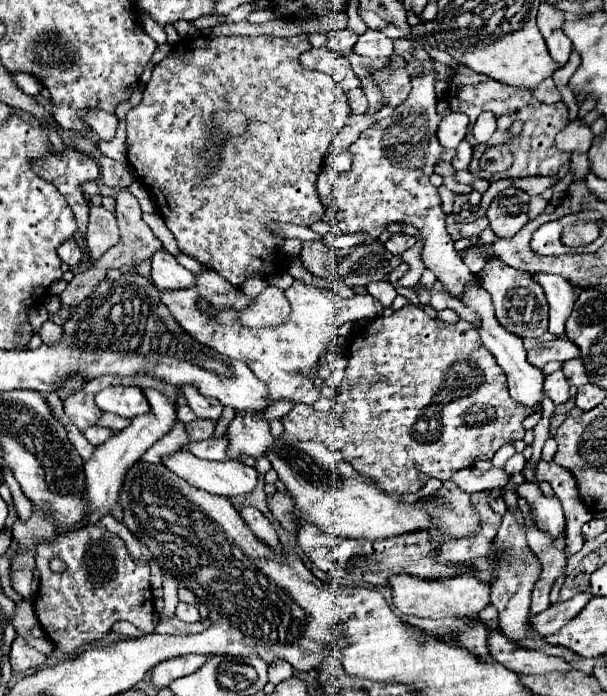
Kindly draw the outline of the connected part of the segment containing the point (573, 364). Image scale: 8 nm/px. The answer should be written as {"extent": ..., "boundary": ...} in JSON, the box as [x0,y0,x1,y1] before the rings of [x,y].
{"extent":[563,360,589,388],"boundary":[[[569,360],[569,362],[565,362],[563,364],[563,374],[567,376],[569,384],[575,386],[575,388],[579,388],[579,386],[583,386],[583,384],[589,382],[589,376],[587,376],[585,366],[583,366],[581,360]]]}

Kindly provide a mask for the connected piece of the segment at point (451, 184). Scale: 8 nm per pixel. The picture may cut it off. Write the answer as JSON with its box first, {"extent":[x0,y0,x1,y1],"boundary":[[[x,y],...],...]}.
{"extent":[435,150,473,194],"boundary":[[[445,150],[435,166],[435,172],[443,176],[443,184],[453,192],[453,194],[469,194],[473,188],[471,186],[465,186],[465,184],[459,184],[457,178],[455,178],[455,170],[451,166],[451,160],[455,156],[455,150]]]}

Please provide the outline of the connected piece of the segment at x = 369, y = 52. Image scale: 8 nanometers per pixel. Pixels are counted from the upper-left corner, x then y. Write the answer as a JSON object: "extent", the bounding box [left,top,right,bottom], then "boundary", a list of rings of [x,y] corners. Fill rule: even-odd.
{"extent":[353,30,393,58],"boundary":[[[367,30],[359,36],[353,52],[367,58],[387,58],[393,54],[393,40],[387,38],[383,32]]]}

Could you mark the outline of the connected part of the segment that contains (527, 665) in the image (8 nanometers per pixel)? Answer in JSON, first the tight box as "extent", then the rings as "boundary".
{"extent":[489,632,571,676],"boundary":[[[489,632],[489,652],[495,662],[503,664],[505,668],[527,676],[527,674],[549,674],[549,672],[567,672],[571,668],[569,662],[557,656],[547,656],[539,650],[521,648],[513,640],[505,638],[501,632]]]}

